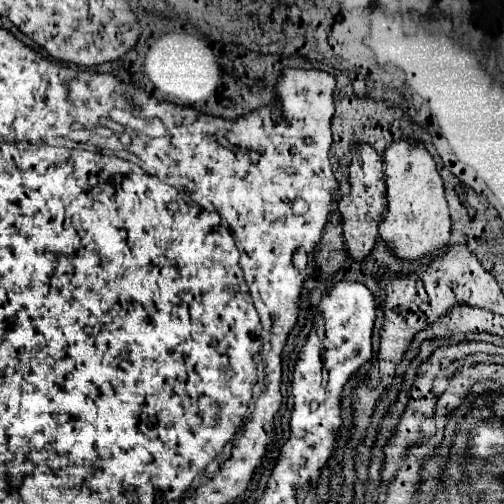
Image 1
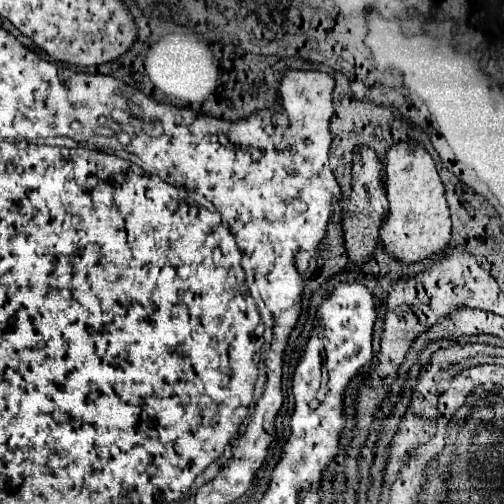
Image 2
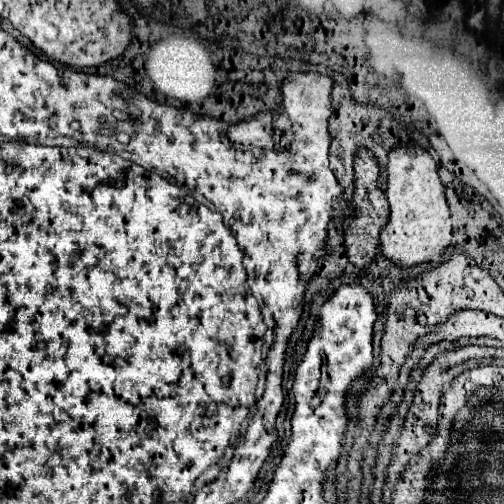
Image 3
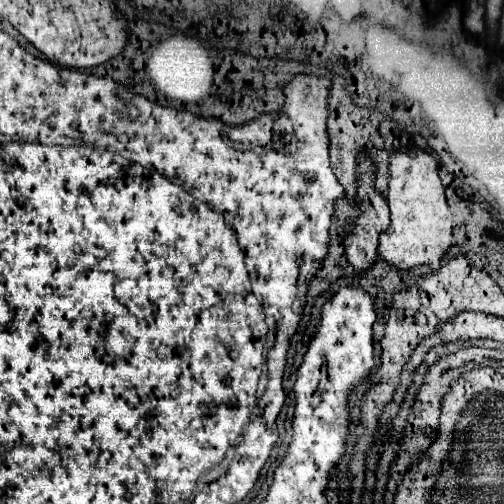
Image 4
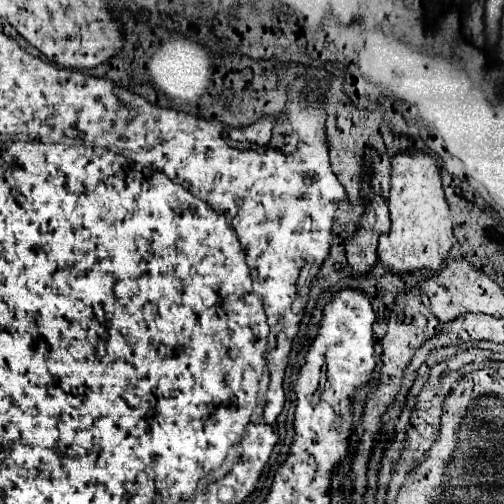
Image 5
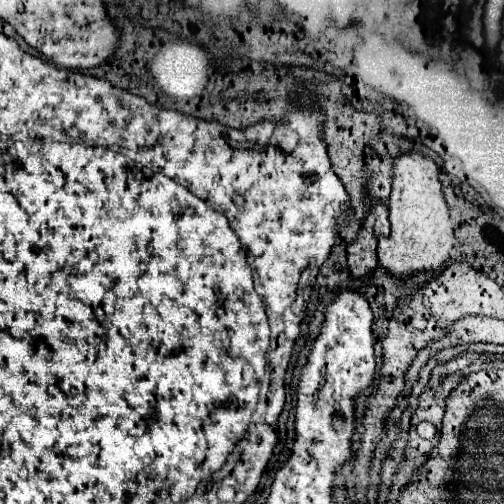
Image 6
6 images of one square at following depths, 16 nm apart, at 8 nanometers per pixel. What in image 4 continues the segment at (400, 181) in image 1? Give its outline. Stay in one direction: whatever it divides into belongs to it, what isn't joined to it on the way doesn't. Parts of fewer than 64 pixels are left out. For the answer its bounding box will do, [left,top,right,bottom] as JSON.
[380,150,452,268]

